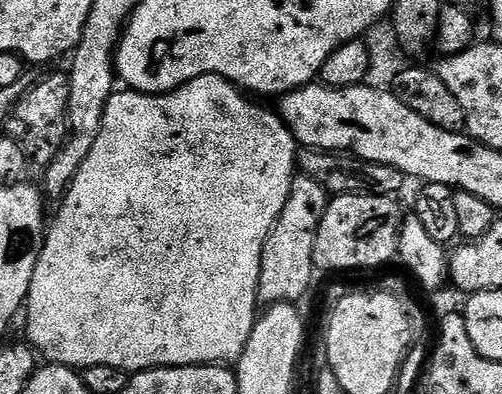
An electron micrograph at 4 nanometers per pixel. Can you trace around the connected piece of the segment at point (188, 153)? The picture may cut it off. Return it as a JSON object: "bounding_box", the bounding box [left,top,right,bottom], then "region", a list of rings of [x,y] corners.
{"bounding_box":[26,75,298,373],"region":[[[221,75],[194,77],[194,81],[182,85],[176,91],[167,91],[165,95],[143,95],[140,91],[131,89],[120,89],[113,93],[106,105],[106,113],[102,117],[102,129],[94,141],[94,149],[90,149],[86,161],[82,161],[74,181],[68,186],[68,190],[62,199],[64,204],[61,205],[60,212],[56,215],[56,220],[53,223],[51,220],[50,230],[47,232],[40,260],[34,269],[34,277],[30,281],[26,304],[26,315],[28,311],[28,336],[26,336],[26,339],[43,358],[44,355],[48,358],[45,360],[49,364],[73,369],[83,369],[94,365],[114,365],[114,369],[135,373],[149,371],[155,367],[198,367],[201,363],[228,365],[239,359],[241,353],[246,349],[246,341],[250,341],[250,333],[254,329],[258,318],[256,290],[258,289],[258,277],[260,276],[260,266],[262,265],[262,249],[269,233],[274,229],[278,217],[282,213],[286,201],[290,197],[292,180],[298,174],[298,144],[296,138],[292,136],[290,129],[284,124],[284,120],[280,118],[275,110],[267,111],[266,108],[259,107],[258,104],[251,103],[251,101],[256,102],[249,98],[241,88],[233,85],[229,79],[224,79]]]}

